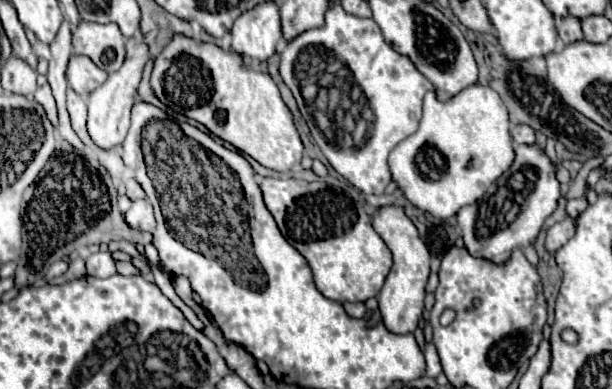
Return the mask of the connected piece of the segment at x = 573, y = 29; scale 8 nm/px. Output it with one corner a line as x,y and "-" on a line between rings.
564,17
564,19
560,19
560,23
558,23
558,35
560,35
560,39
564,43
574,43
574,41
584,39
582,37
580,21
576,17

